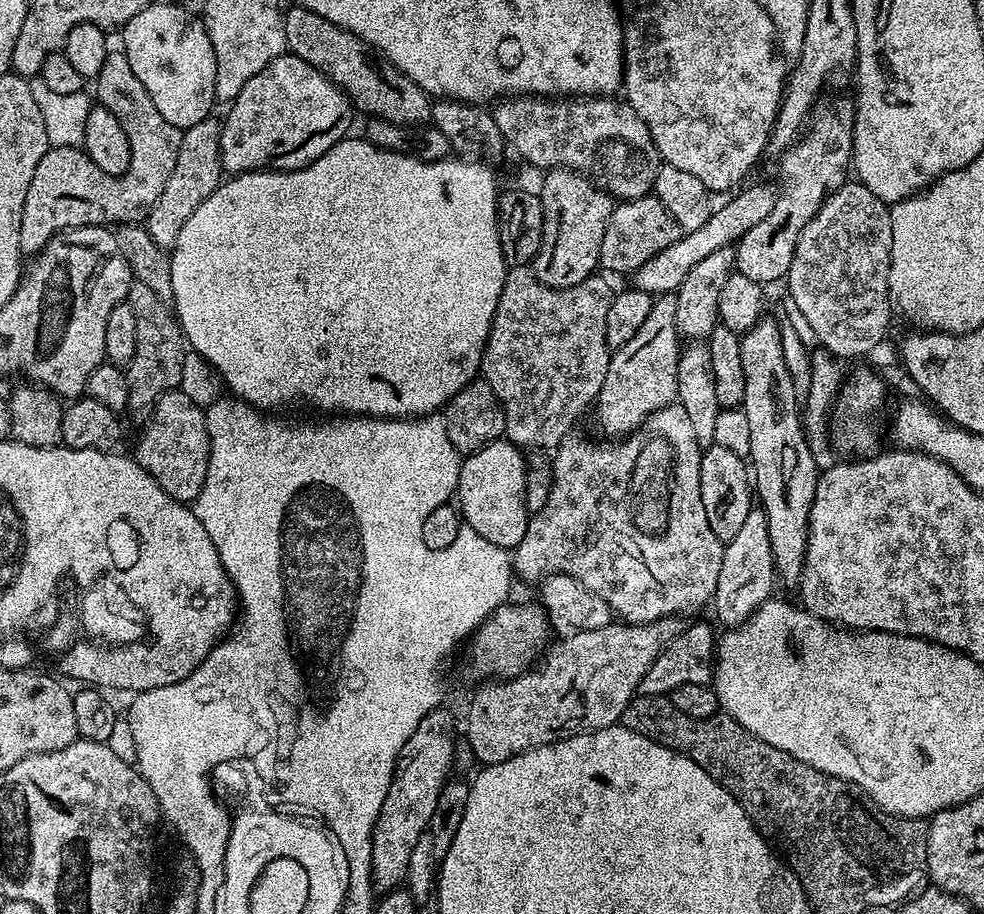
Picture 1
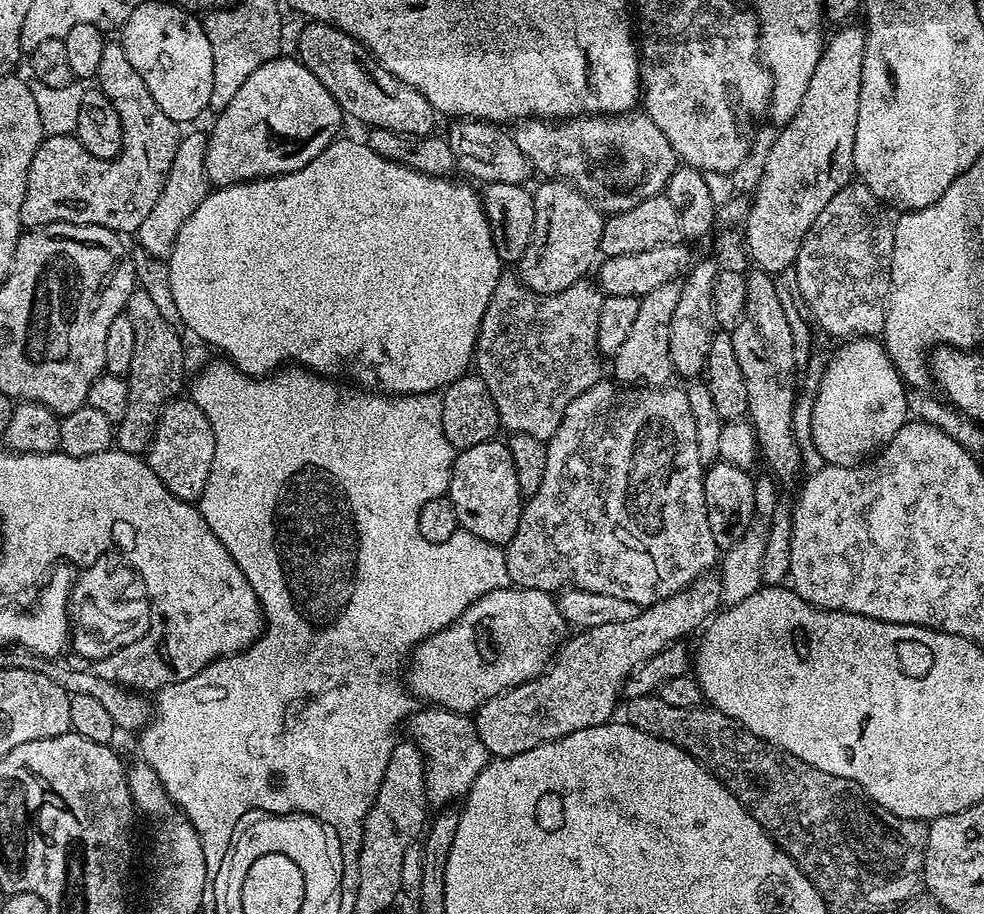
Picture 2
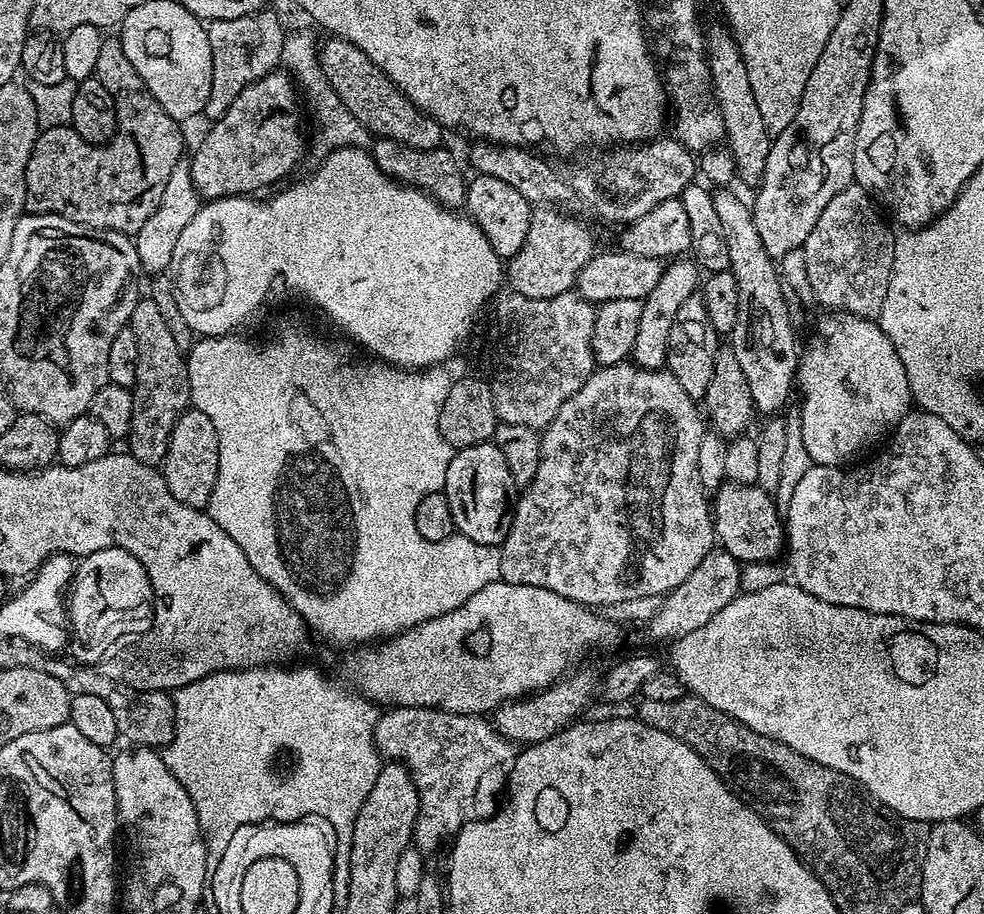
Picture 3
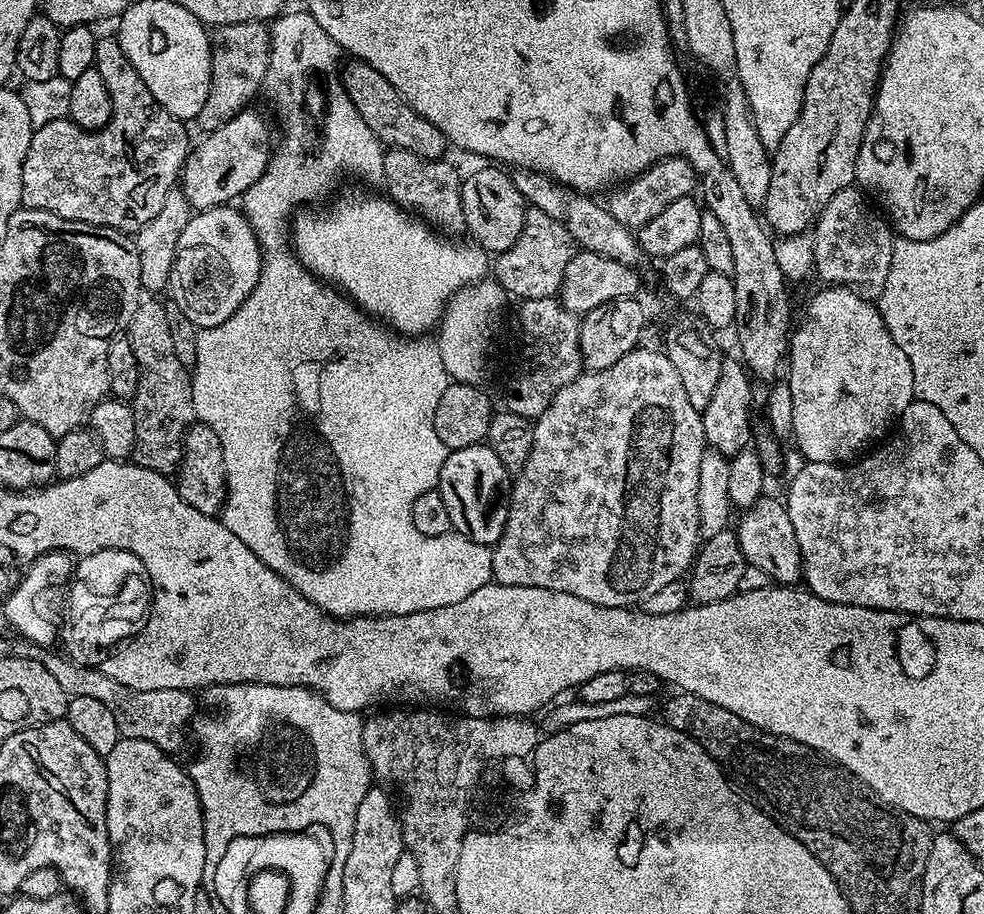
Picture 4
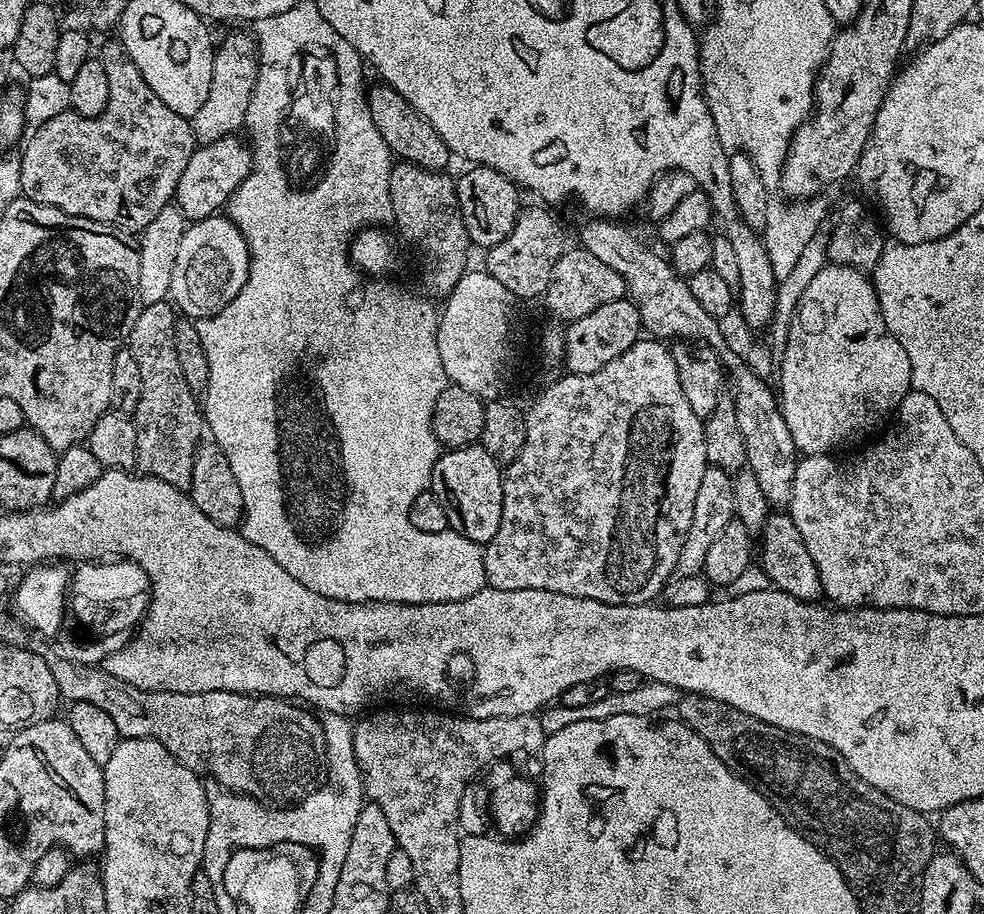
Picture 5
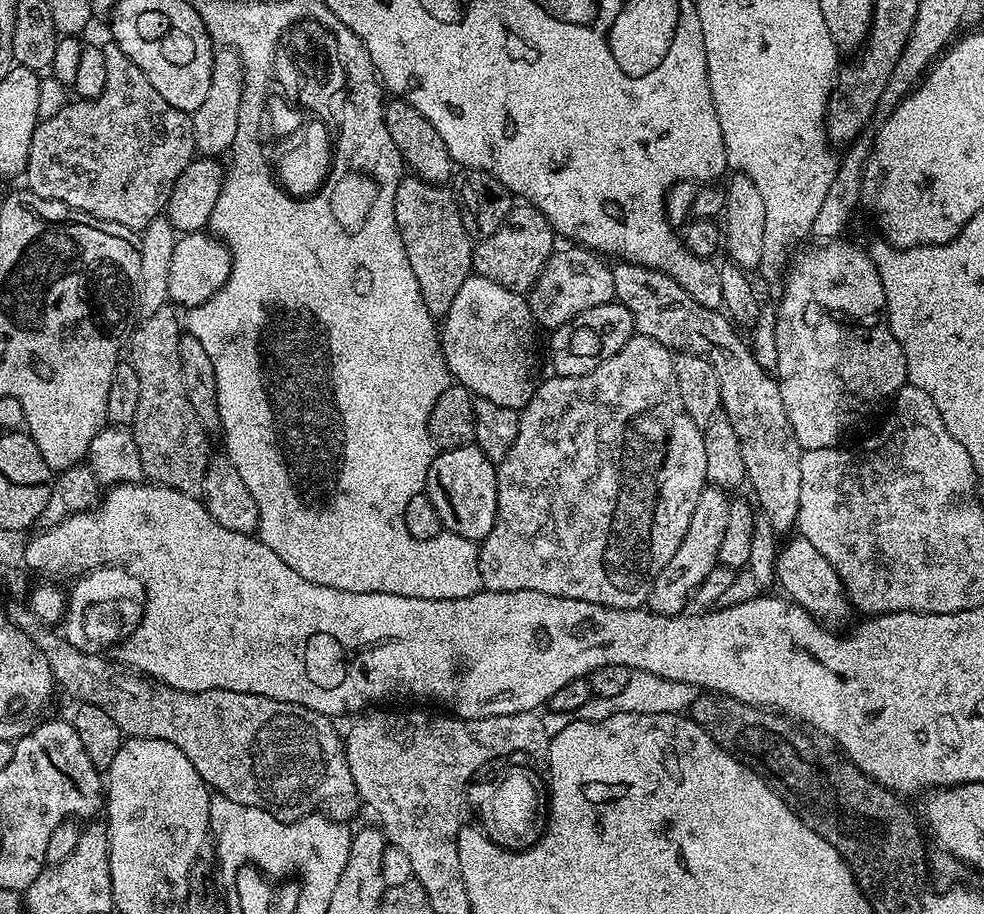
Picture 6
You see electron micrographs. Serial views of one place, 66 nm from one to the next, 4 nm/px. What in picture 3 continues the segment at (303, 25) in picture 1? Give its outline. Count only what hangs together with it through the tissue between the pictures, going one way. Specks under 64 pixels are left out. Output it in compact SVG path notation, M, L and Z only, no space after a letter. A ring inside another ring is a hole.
M328 38L328 41L318 51L318 63L324 71L324 76L330 82L330 86L342 98L346 110L362 122L373 137L402 142L406 146L414 146L414 150L434 150L441 147L443 136L446 136L445 129L434 118L430 118L354 42L346 42L339 38Z

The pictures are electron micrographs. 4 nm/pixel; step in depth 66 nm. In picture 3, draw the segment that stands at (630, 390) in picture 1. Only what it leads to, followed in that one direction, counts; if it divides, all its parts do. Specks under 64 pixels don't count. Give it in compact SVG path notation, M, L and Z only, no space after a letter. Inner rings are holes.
M672 258L664 264L662 278L642 301L642 318L638 318L638 336L634 338L631 359L642 368L663 369L666 364L666 346L670 338L670 326L686 298L697 295L702 284L702 269L695 259Z

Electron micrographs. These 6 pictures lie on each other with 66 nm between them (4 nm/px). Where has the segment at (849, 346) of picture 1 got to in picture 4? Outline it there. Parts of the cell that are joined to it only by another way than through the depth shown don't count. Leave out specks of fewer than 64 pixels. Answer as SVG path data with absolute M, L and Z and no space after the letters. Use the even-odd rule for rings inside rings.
M853 186L838 190L838 194L826 202L811 233L814 272L824 279L825 285L854 286L861 296L876 298L890 270L894 232L889 221L875 207L872 209L867 199L869 197L859 187Z

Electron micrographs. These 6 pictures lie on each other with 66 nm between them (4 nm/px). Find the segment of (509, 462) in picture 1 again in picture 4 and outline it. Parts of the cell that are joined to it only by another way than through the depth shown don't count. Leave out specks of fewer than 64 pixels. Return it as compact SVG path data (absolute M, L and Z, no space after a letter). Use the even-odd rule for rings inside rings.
M487 443L451 449L446 462L442 462L438 491L442 502L446 502L446 511L450 513L450 522L453 529L459 535L467 536L469 540L476 544L487 544L489 546L496 544L498 538L502 538L502 534L506 530L508 495L512 492L512 480L506 466L502 466L498 454L494 454L494 450L488 447Z

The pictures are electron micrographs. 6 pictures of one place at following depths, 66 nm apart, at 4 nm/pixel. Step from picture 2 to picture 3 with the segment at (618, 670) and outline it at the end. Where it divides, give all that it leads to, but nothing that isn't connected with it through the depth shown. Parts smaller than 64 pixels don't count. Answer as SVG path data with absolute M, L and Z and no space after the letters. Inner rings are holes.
M713 546L694 566L690 578L682 582L678 587L663 597L658 614L647 621L646 628L652 636L668 636L669 641L677 640L679 636L685 636L690 630L696 630L698 626L704 626L722 610L722 606L730 606L734 597L740 595L740 569L741 561L736 560L719 546ZM580 670L569 671L550 687L541 688L531 696L510 700L496 709L494 713L496 731L517 745L527 746L542 742L546 738L555 736L563 728L567 728L593 703L598 692L598 676L592 672L576 671Z

